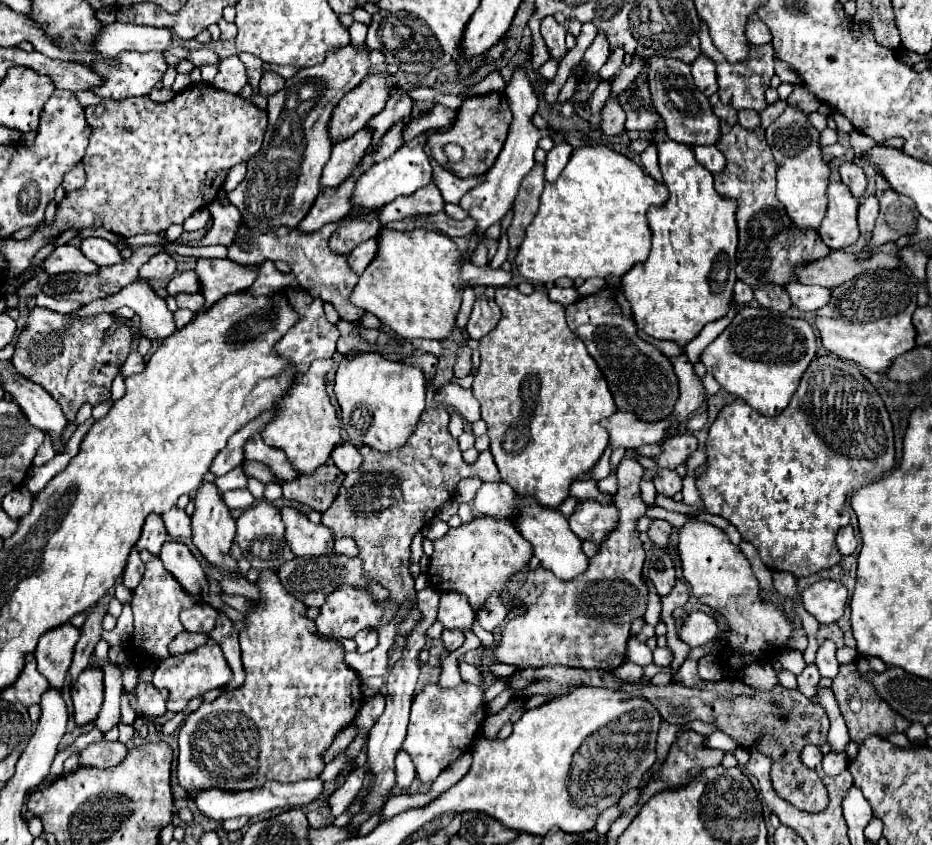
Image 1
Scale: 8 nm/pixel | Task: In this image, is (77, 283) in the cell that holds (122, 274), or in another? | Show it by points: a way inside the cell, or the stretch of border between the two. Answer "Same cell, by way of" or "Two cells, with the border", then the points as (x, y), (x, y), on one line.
Same cell, by way of (99, 281)

